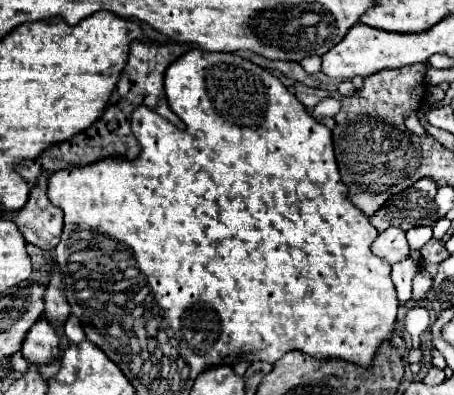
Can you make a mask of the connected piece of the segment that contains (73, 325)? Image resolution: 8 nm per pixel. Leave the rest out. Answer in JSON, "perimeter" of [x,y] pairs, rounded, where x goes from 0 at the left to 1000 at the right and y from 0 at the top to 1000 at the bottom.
{"perimeter":[[[154,795],[150,810],[141,815],[141,841],[145,841],[145,851],[150,851],[154,866],[181,866],[181,861],[189,861],[185,835],[176,825],[176,810],[163,795]]]}

